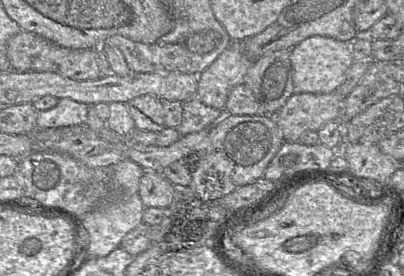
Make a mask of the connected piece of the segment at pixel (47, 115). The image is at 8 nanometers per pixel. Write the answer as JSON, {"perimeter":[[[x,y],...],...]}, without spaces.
{"perimeter":[[[70,98],[59,99],[57,105],[37,112],[37,128],[85,125],[89,106]]]}

